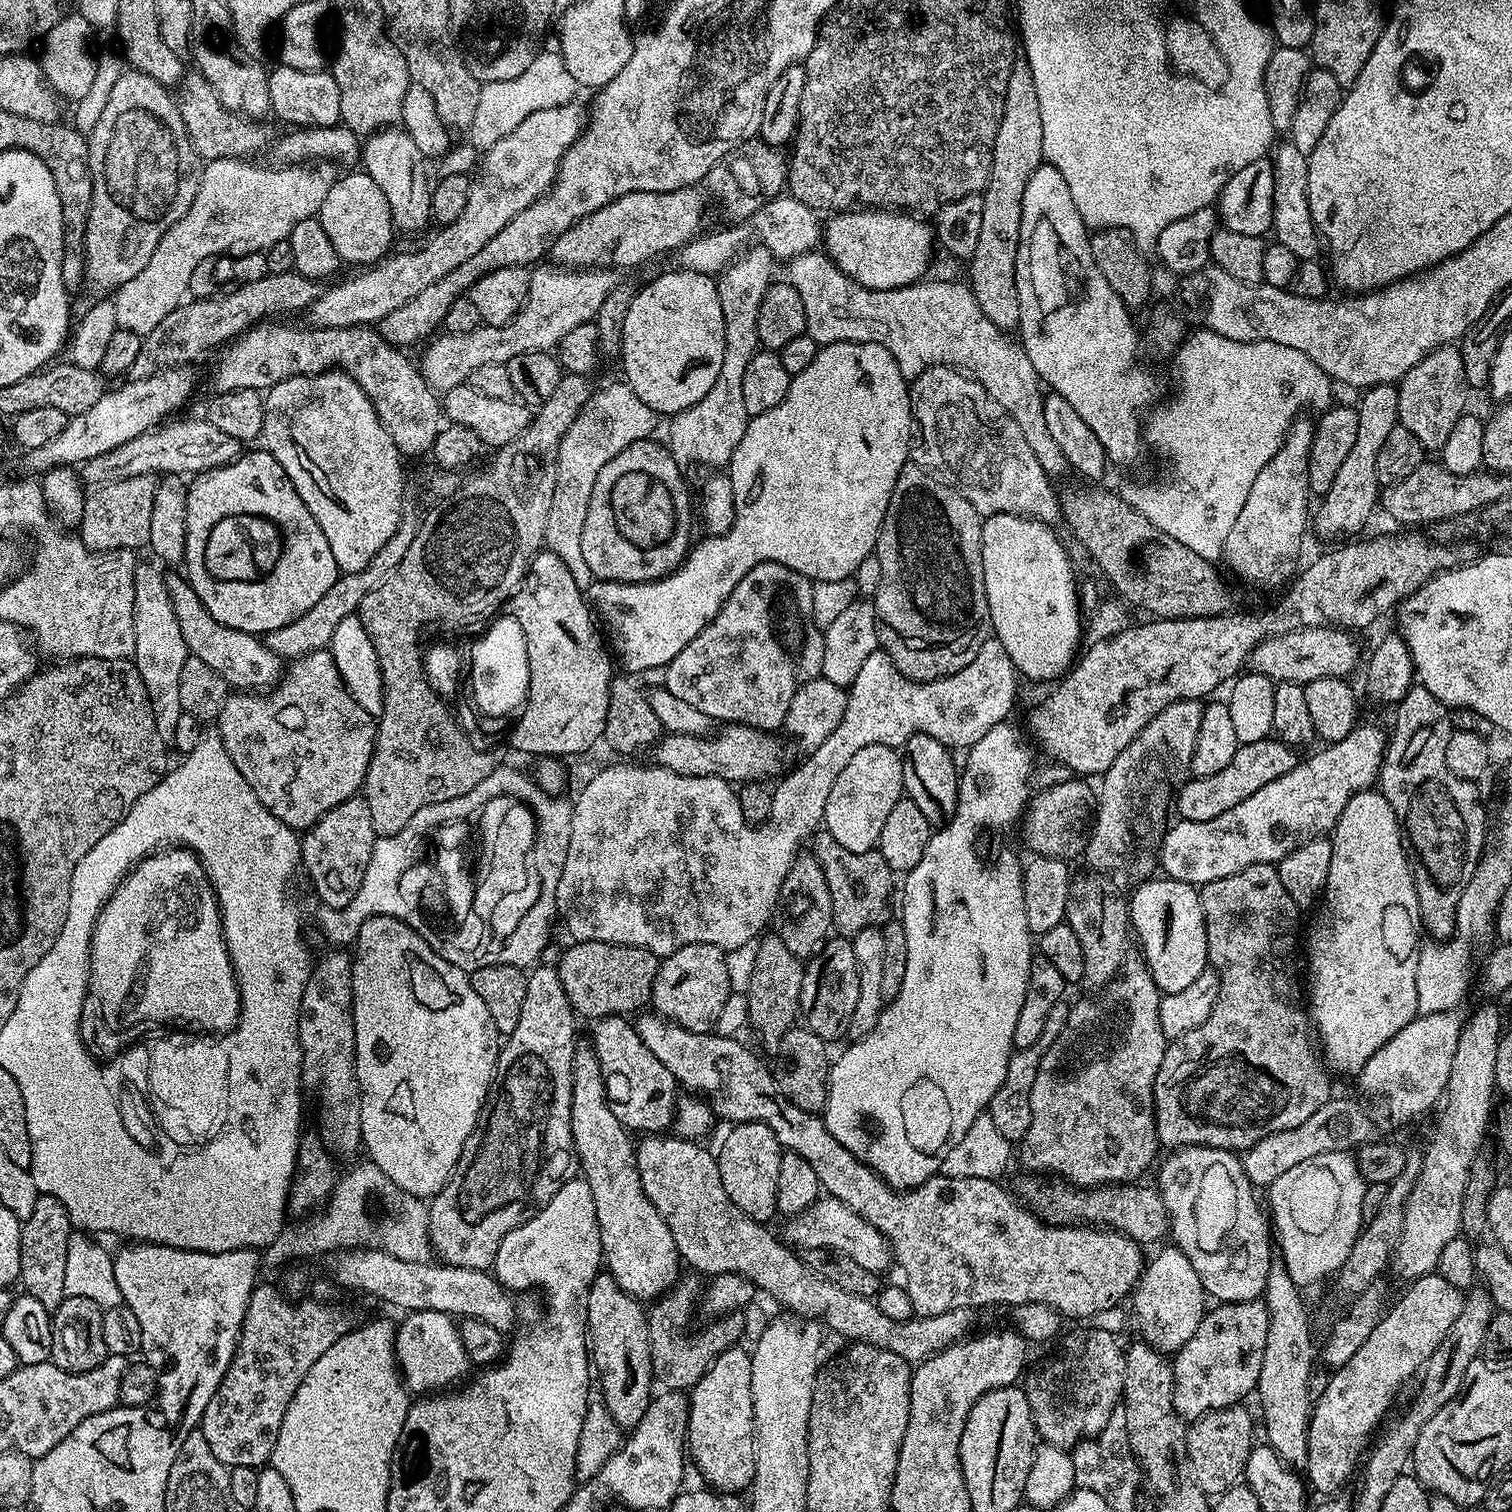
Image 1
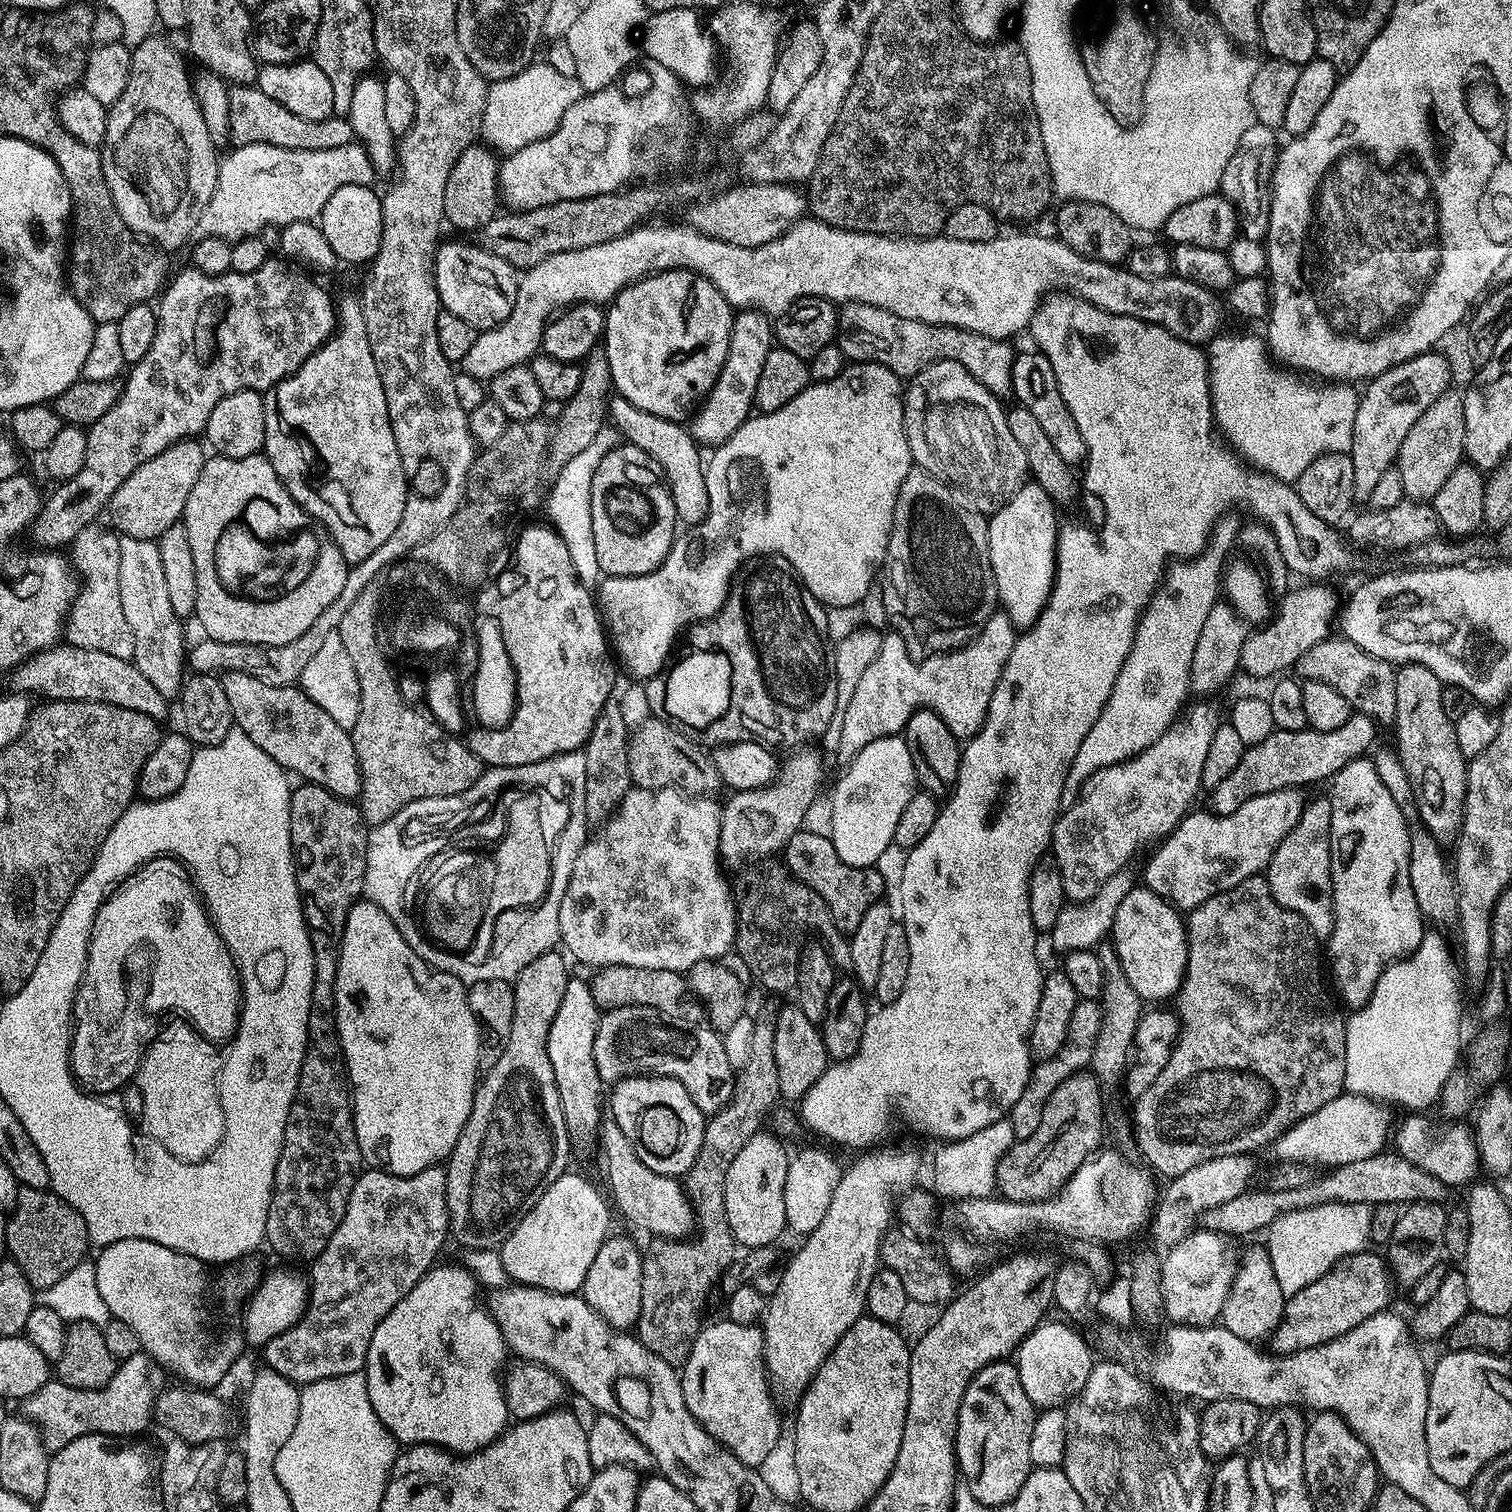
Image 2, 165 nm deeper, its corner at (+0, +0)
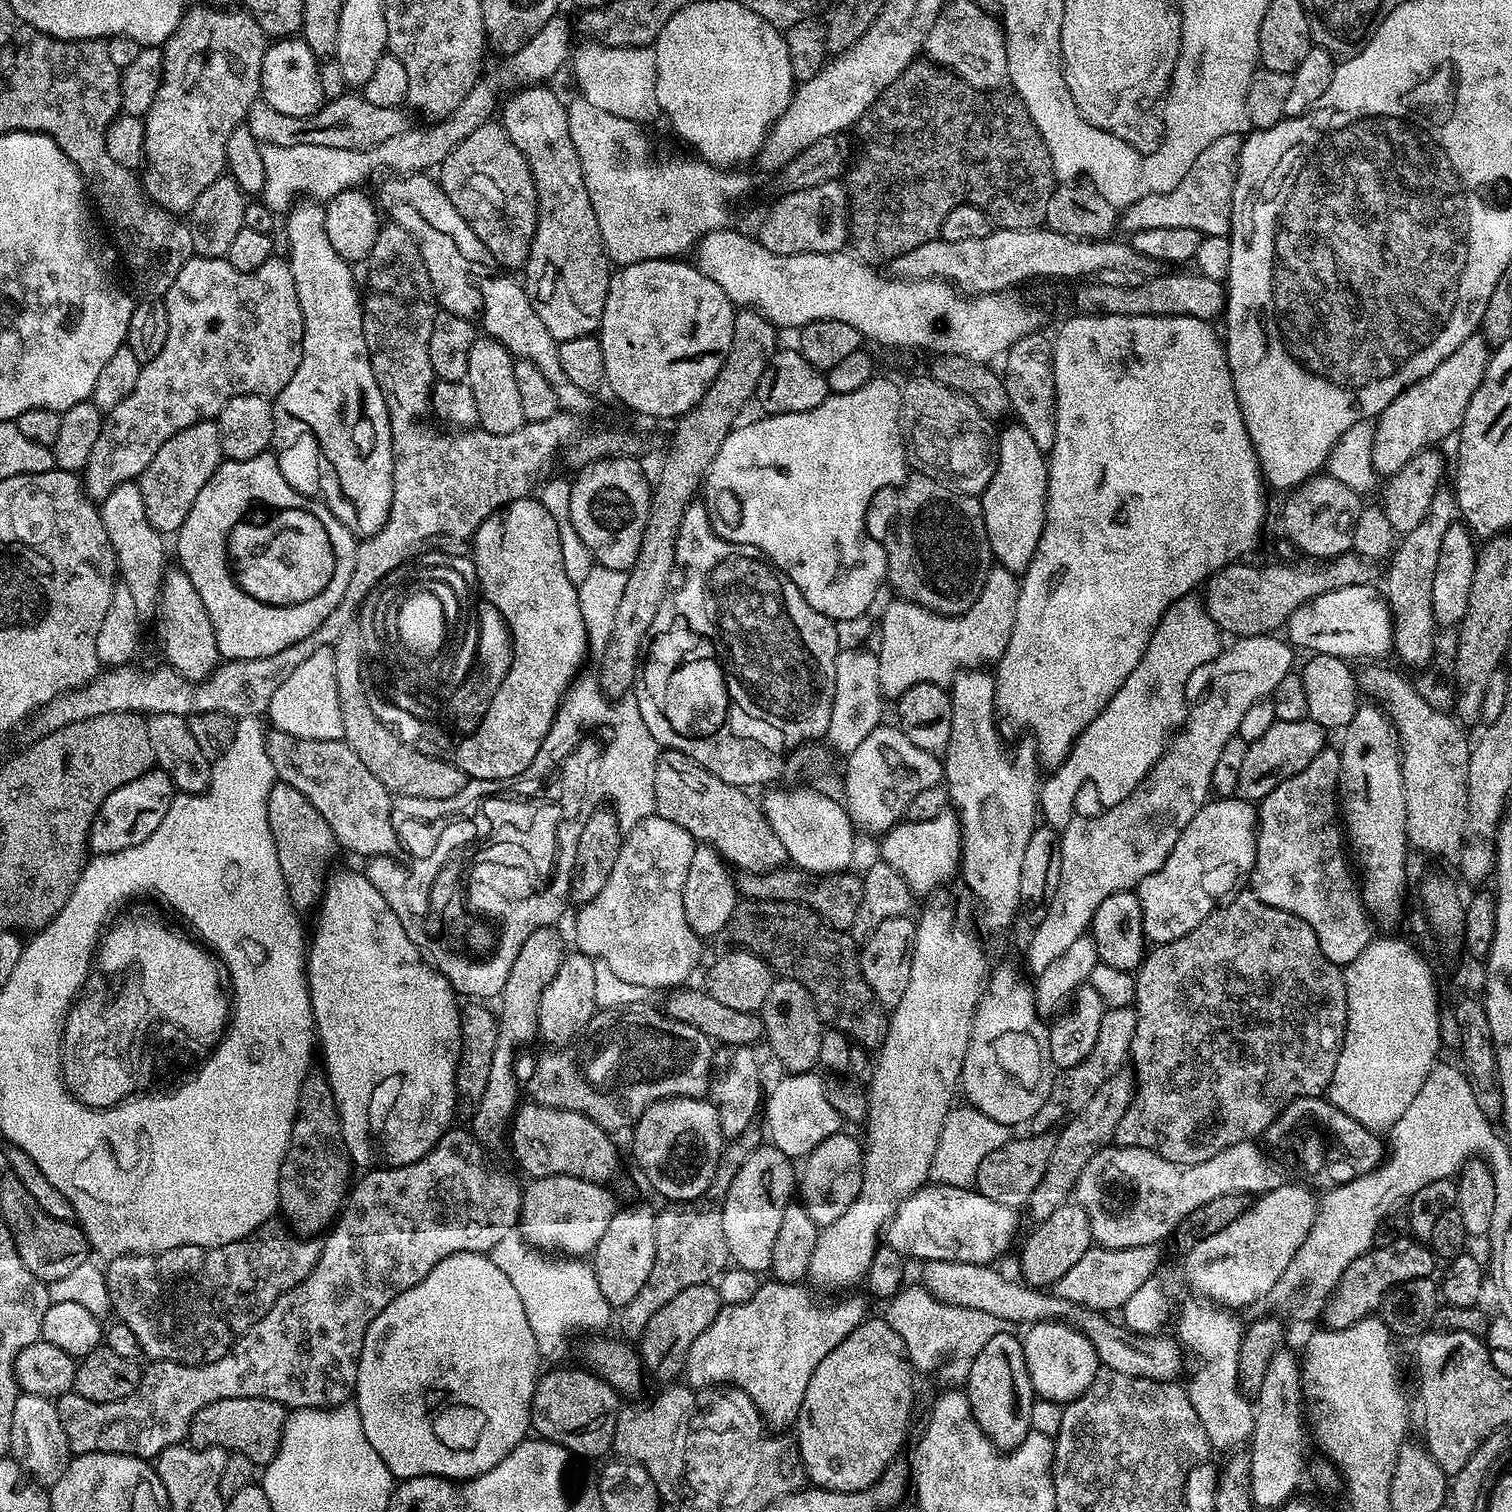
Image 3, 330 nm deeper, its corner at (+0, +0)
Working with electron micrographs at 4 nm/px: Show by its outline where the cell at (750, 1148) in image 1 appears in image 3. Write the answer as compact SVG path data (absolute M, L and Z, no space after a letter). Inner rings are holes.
M770 1142L761 1143L742 1162L742 1170L734 1174L734 1182L730 1182L730 1190L725 1196L724 1208L722 1214L722 1233L726 1238L726 1246L731 1263L737 1268L745 1268L748 1271L757 1274L767 1273L770 1269L770 1257L774 1255L774 1241L778 1234L780 1223L782 1223L782 1214L786 1211L786 1206L793 1203L794 1189L798 1184L798 1172L794 1167L793 1161L782 1150L778 1150Z

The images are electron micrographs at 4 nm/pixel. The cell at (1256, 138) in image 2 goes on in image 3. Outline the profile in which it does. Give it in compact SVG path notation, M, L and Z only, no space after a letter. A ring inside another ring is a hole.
M1238 132L1218 138L1218 142L1210 142L1210 146L1194 158L1194 166L1186 170L1186 178L1182 178L1174 190L1138 198L1138 202L1119 213L1119 227L1125 228L1128 234L1163 228L1175 230L1182 226L1185 230L1198 230L1201 237L1227 236L1232 231L1232 195L1241 143L1242 136Z

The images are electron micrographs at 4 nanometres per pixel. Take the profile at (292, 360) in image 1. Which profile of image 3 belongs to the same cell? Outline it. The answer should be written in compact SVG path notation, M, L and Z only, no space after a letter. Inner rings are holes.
M193 255L192 259L186 262L186 266L182 266L182 270L178 270L178 278L174 278L170 290L164 293L162 299L166 306L166 322L170 322L170 330L166 330L166 342L163 344L162 350L158 350L158 358L140 365L138 382L134 382L134 390L130 390L130 394L126 394L126 398L122 398L122 402L118 402L118 406L114 406L114 410L106 413L102 422L102 431L98 433L98 439L94 441L94 451L90 453L90 462L82 473L84 490L94 502L103 502L110 494L110 490L114 490L114 486L135 481L141 476L146 470L146 466L150 466L150 462L154 462L154 454L158 454L162 442L174 438L174 434L178 434L178 430L186 430L186 426L194 426L200 420L215 420L219 416L222 406L226 406L226 402L230 402L232 396L254 394L255 396L275 398L284 389L286 382L290 382L290 378L294 378L294 370L298 370L298 362L302 354L304 319L302 310L298 306L294 274L290 274L287 259L273 258L262 262L262 266L258 266L258 270L243 272L234 270L234 266L230 266L230 262L226 258L215 260Z

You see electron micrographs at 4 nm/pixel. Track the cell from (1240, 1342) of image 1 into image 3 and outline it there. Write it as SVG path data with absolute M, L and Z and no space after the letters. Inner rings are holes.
M1405 1234L1389 1244L1379 1244L1369 1248L1358 1258L1354 1258L1350 1266L1346 1266L1342 1278L1336 1283L1336 1289L1324 1303L1322 1320L1327 1327L1345 1328L1354 1322L1364 1320L1379 1309L1382 1298L1394 1286L1410 1282L1410 1278L1422 1278L1435 1273L1438 1257L1425 1241Z

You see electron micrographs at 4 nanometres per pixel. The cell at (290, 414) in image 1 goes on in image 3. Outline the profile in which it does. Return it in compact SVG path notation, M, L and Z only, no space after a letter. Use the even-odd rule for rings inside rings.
M300 198L287 209L288 221L284 224L284 236L288 239L288 253L286 259L290 266L290 274L294 274L294 286L298 294L298 306L302 310L304 319L304 337L302 338L302 354L298 362L298 370L294 370L294 378L286 382L284 389L271 401L272 413L274 414L274 434L272 435L272 448L278 466L282 470L282 478L294 486L304 496L319 497L322 503L346 526L352 535L357 538L373 536L382 530L386 518L390 514L392 505L392 475L394 474L394 462L392 461L392 435L390 434L390 418L388 407L384 401L382 390L374 378L374 370L368 361L368 347L364 341L364 310L362 307L361 289L356 289L356 276L352 273L353 265L342 259L338 250L330 246L330 237L326 234L326 214L324 204L311 198Z

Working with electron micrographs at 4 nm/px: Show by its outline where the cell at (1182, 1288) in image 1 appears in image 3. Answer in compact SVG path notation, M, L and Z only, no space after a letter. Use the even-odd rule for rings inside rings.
M1284 1182L1274 1190L1257 1195L1245 1212L1225 1229L1196 1241L1187 1249L1184 1276L1188 1279L1189 1286L1196 1291L1193 1293L1205 1301L1229 1310L1237 1310L1236 1308L1244 1310L1250 1304L1263 1301L1274 1286L1274 1282L1282 1278L1286 1266L1290 1266L1290 1258L1298 1254L1298 1246L1306 1242L1306 1234L1310 1234L1310 1228L1314 1226L1317 1207L1317 1197L1315 1195L1312 1197L1311 1190L1303 1188L1300 1184Z

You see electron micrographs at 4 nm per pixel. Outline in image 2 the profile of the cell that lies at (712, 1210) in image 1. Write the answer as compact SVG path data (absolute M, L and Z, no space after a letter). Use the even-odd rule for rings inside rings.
M608 1118L601 1123L598 1129L599 1140L600 1164L608 1179L607 1191L615 1211L617 1208L634 1227L645 1228L652 1232L650 1234L653 1237L687 1237L694 1228L694 1213L689 1193L680 1185L683 1183L674 1176L654 1174L654 1170L650 1170L650 1166L638 1158L630 1138L622 1134L615 1120Z

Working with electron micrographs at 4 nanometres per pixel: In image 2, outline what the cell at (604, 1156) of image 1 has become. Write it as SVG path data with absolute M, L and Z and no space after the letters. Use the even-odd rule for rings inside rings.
M569 979L566 994L562 997L562 1006L558 1006L558 1014L554 1014L554 1022L550 1022L548 1035L548 1053L550 1066L554 1066L554 1082L558 1082L558 1098L562 1102L562 1114L568 1127L568 1135L597 1135L602 1123L600 1107L606 1104L606 1085L598 1074L598 1066L594 1062L594 1038L598 1034L598 1022L602 1009L594 1002L592 985L587 979Z

